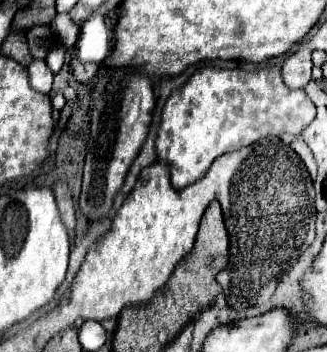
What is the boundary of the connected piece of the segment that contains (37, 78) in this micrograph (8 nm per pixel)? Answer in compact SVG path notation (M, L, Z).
M35 59L31 65L29 65L29 83L31 87L37 91L37 93L43 93L43 95L49 95L51 91L51 83L53 83L53 73L49 71L49 67L45 65L43 59Z

